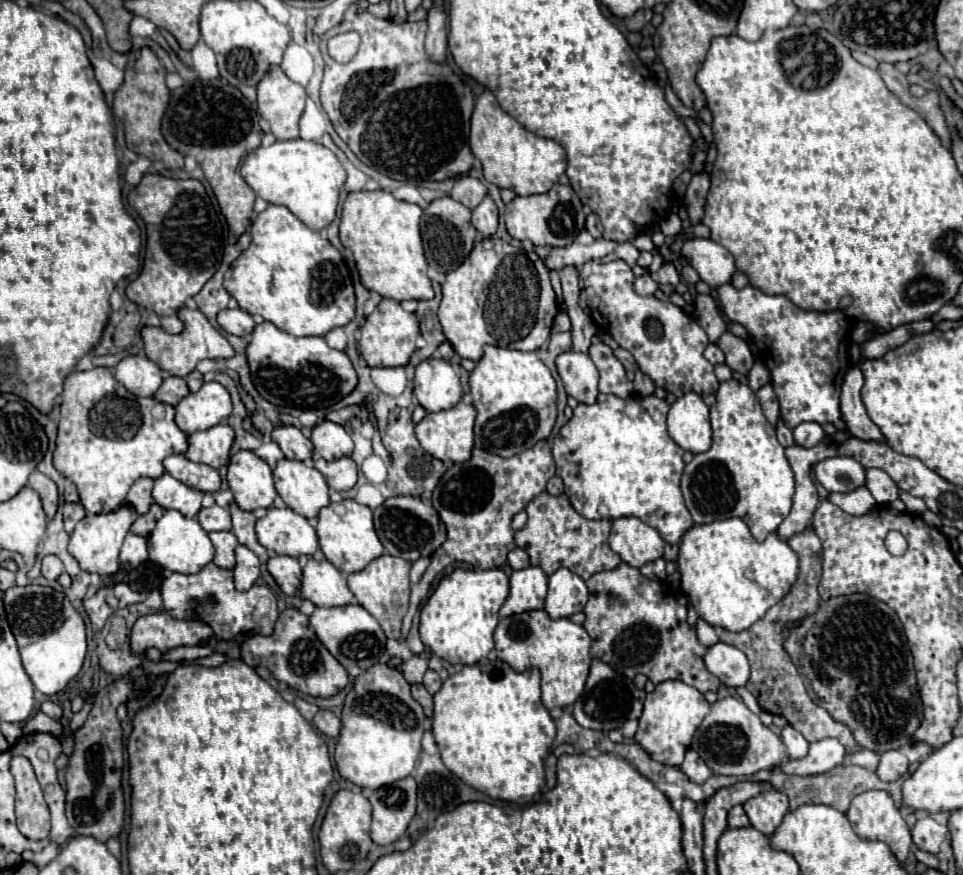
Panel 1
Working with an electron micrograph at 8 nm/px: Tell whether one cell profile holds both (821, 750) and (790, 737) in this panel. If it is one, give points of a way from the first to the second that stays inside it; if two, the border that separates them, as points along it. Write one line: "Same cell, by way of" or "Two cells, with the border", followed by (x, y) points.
Two cells, with the border (789, 759), (802, 759), (802, 757), (808, 755), (808, 751), (811, 744)

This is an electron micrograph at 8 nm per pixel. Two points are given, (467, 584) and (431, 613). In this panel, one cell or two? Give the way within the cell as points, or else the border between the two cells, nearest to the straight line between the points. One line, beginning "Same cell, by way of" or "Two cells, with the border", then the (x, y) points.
Same cell, by way of (464, 615), (446, 624), (432, 618)

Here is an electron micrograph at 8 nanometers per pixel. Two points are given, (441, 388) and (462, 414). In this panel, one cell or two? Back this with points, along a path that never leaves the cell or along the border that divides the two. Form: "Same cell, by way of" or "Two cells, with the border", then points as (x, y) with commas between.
Two cells, with the border (427, 413), (438, 413), (438, 411), (452, 409), (454, 405), (457, 405), (458, 403), (462, 402)

